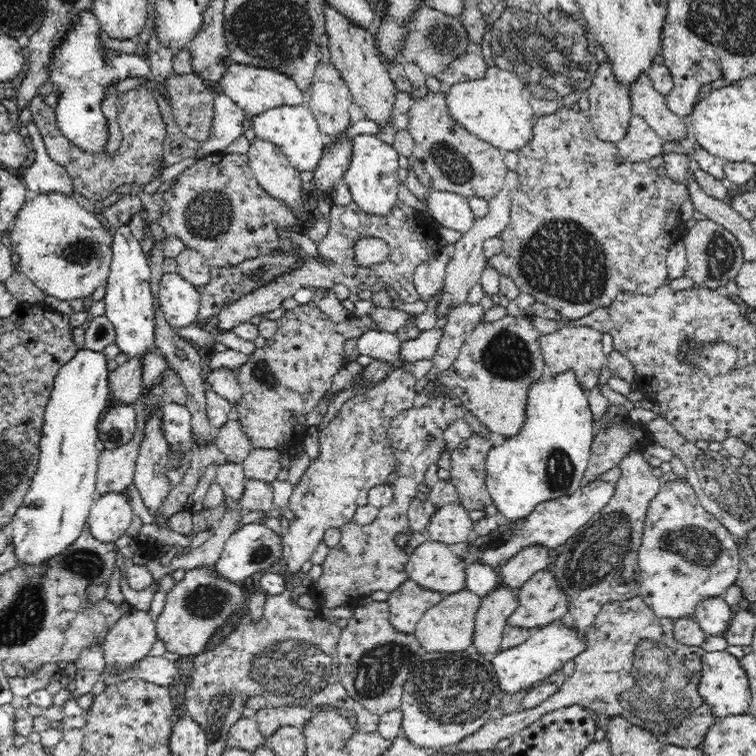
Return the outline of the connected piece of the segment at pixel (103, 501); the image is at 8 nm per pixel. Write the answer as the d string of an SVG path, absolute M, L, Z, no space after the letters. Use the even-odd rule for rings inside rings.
M110 492L92 504L87 526L96 540L114 543L128 532L132 516L134 512L128 499L121 493Z

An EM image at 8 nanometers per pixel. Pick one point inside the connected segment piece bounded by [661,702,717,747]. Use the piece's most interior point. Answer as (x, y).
(690, 732)

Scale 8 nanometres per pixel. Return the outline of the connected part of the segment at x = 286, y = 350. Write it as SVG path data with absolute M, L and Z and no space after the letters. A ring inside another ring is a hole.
M313 300L289 310L276 322L278 328L274 337L267 339L266 344L261 348L255 348L254 352L248 355L246 363L232 370L244 391L244 396L236 404L233 413L241 422L244 433L250 437L253 448L282 452L282 448L286 448L292 442L292 438L303 437L309 427L306 421L308 414L331 391L334 374L347 365L348 359L344 351L346 340L360 338L366 331L380 331L380 325L374 321L370 313L361 317L352 316L342 322L334 322Z

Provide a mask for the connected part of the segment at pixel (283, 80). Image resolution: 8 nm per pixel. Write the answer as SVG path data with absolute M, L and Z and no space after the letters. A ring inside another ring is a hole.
M233 62L217 80L217 86L244 111L245 116L250 118L278 105L302 105L307 103L307 95L297 87L294 79L280 72L255 67L254 65Z

